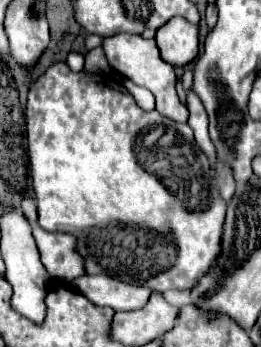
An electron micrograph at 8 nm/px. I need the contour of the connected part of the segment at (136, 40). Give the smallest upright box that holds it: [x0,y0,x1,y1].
[102,34,188,122]

